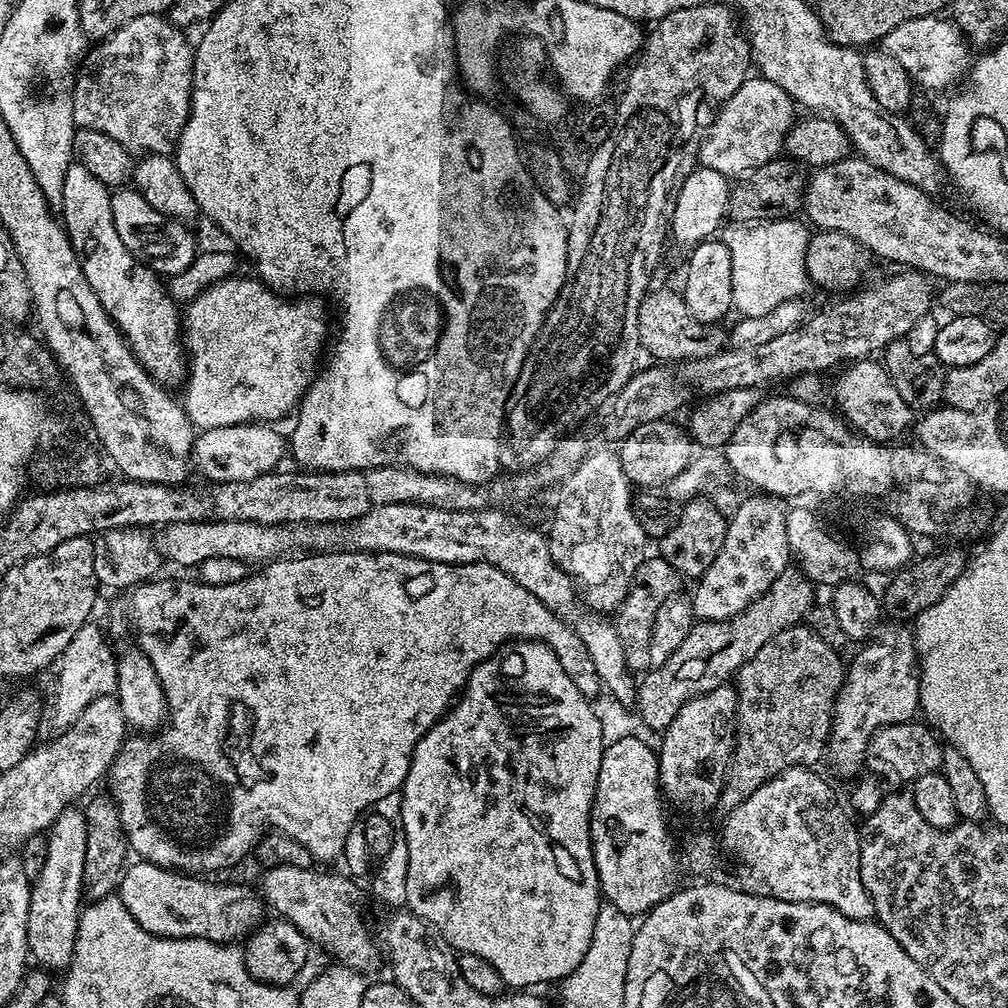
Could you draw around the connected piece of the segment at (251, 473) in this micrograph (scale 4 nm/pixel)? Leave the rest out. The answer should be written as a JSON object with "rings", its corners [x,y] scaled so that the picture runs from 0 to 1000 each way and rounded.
{"rings":[[[262,419],[233,421],[206,425],[195,432],[190,440],[190,460],[210,480],[248,478],[248,474],[262,472],[279,463],[278,455],[284,452],[284,437],[273,429],[273,424]]]}

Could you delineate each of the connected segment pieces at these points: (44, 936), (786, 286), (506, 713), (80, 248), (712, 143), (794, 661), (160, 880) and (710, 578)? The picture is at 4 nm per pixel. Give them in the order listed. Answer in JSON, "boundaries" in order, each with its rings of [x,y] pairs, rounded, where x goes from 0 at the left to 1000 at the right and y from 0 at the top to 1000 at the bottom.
{"boundaries":[[[[75,800],[63,802],[47,830],[49,846],[46,859],[39,872],[32,877],[30,887],[30,911],[26,915],[28,942],[31,951],[35,955],[37,952],[41,961],[63,962],[71,955],[83,889],[82,856],[85,850],[86,815],[82,805],[78,801],[75,803]]],[[[783,216],[745,223],[735,227],[731,236],[728,236],[726,229],[717,229],[716,237],[725,254],[726,303],[737,314],[756,313],[776,300],[797,295],[800,286],[803,286],[799,254],[804,230],[797,219],[792,219]]],[[[509,635],[493,643],[492,648],[485,655],[478,656],[464,670],[464,676],[460,678],[454,693],[441,705],[440,711],[417,733],[409,749],[407,764],[403,768],[401,780],[397,786],[399,804],[397,805],[395,817],[403,831],[403,840],[406,844],[406,859],[404,860],[403,868],[404,904],[408,905],[411,909],[416,909],[422,917],[428,919],[432,924],[434,921],[438,929],[436,929],[436,932],[445,941],[451,942],[456,946],[464,945],[466,947],[473,947],[474,950],[480,950],[494,964],[499,975],[508,982],[528,982],[533,979],[531,976],[544,976],[547,972],[551,972],[551,974],[558,973],[560,969],[563,968],[577,954],[578,950],[581,949],[581,942],[584,942],[586,938],[586,929],[589,927],[591,908],[594,907],[597,896],[595,873],[591,870],[591,856],[587,846],[587,797],[591,791],[591,777],[593,776],[595,761],[597,760],[600,738],[598,736],[598,724],[595,719],[595,713],[591,710],[591,702],[583,698],[586,698],[584,691],[578,690],[573,685],[573,681],[569,681],[569,677],[565,677],[565,669],[562,669],[562,665],[558,665],[554,653],[542,640],[534,635]]],[[[72,161],[60,183],[58,201],[63,226],[79,258],[81,272],[93,292],[97,292],[97,300],[101,300],[111,320],[119,326],[131,352],[156,381],[178,382],[185,373],[180,307],[175,307],[174,300],[167,295],[164,279],[121,244],[117,224],[113,224],[111,190],[85,165]]],[[[750,73],[738,80],[728,93],[713,104],[714,112],[702,131],[702,136],[692,143],[692,159],[697,166],[712,169],[712,173],[733,177],[738,172],[771,158],[778,146],[778,139],[788,122],[786,96],[768,85],[768,81]]],[[[801,621],[781,623],[768,629],[768,633],[764,633],[764,637],[760,637],[760,641],[748,649],[748,653],[730,666],[730,740],[726,743],[718,787],[712,795],[715,803],[732,800],[761,774],[788,761],[809,759],[809,754],[818,749],[821,731],[825,729],[825,707],[829,704],[829,694],[833,691],[838,670],[838,656]]],[[[146,855],[134,856],[124,860],[117,888],[125,903],[129,903],[133,915],[151,929],[165,929],[168,933],[207,933],[213,937],[229,938],[249,929],[263,916],[264,894],[253,880],[209,877],[206,874],[209,872],[194,867],[172,865],[169,861],[158,861]]],[[[748,491],[738,494],[731,509],[722,516],[722,525],[716,546],[712,546],[712,554],[708,554],[697,571],[689,576],[690,588],[686,588],[685,594],[691,616],[722,615],[730,611],[753,591],[760,589],[775,569],[783,566],[783,505],[778,504],[779,497],[773,492]]]]}

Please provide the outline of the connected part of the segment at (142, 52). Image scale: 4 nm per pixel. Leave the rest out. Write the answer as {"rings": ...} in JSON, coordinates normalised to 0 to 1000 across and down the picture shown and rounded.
{"rings":[[[162,15],[138,16],[121,26],[106,40],[98,41],[95,48],[86,49],[83,61],[72,85],[72,115],[76,127],[103,131],[113,141],[135,153],[168,154],[187,120],[190,104],[191,45],[182,31]]]}

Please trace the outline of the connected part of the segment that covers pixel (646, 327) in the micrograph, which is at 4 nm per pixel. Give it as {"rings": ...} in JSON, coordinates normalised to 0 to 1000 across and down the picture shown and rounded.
{"rings":[[[647,288],[639,293],[633,308],[633,331],[636,346],[644,349],[651,359],[694,358],[715,348],[720,341],[719,326],[714,321],[701,321],[688,316],[685,308],[681,308],[681,300],[674,289]]]}

